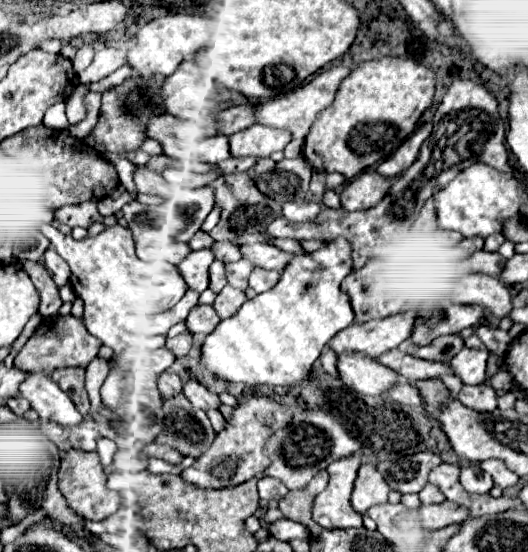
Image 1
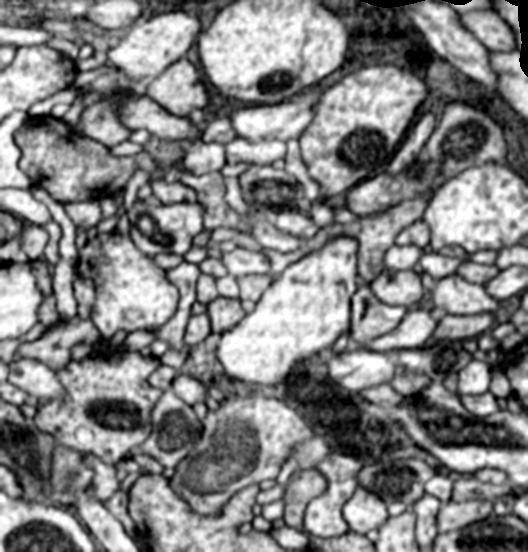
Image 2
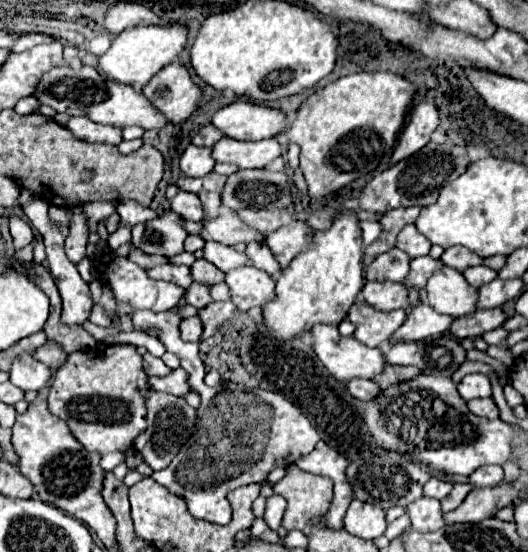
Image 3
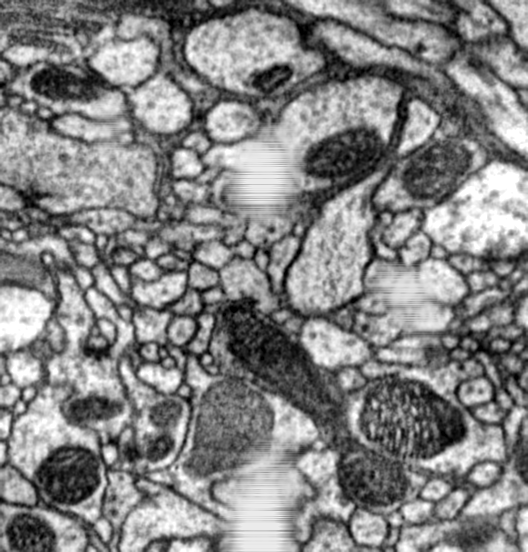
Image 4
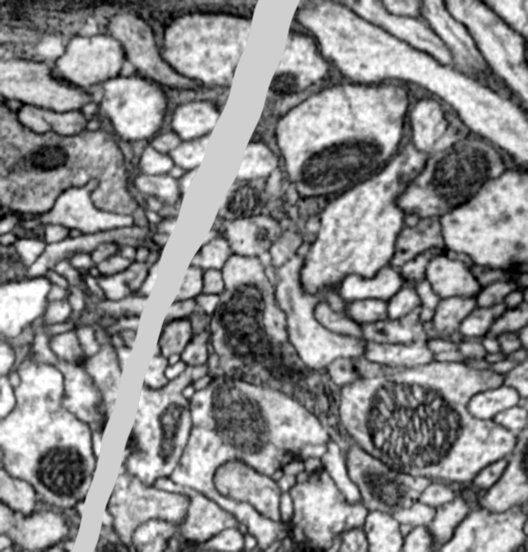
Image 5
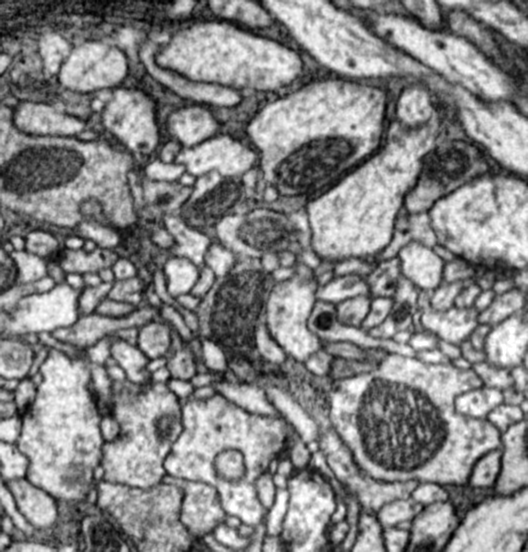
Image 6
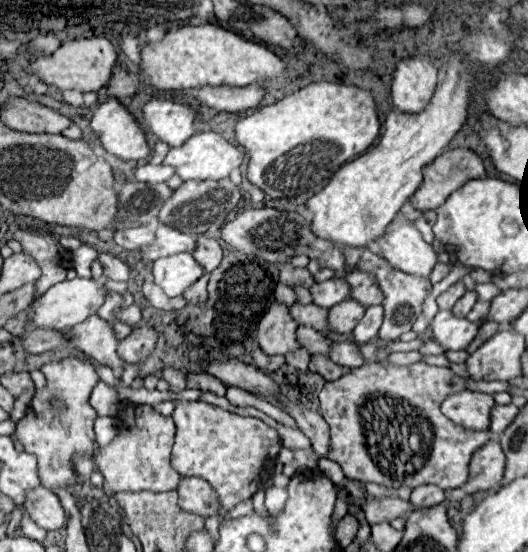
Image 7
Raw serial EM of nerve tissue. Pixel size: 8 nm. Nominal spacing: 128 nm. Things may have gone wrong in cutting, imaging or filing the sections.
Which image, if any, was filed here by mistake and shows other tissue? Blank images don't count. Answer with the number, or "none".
none

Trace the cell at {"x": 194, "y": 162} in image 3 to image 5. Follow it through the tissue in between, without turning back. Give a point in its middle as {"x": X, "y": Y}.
{"x": 152, "y": 162}

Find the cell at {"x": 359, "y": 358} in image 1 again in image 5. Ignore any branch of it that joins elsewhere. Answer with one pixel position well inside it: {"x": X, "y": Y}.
{"x": 316, "y": 345}

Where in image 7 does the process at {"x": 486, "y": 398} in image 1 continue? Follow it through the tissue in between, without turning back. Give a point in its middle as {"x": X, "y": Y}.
{"x": 502, "y": 417}

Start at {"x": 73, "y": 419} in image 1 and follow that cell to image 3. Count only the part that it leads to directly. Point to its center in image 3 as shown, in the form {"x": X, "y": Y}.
{"x": 28, "y": 374}

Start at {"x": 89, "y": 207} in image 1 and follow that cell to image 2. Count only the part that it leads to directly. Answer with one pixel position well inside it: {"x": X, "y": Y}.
{"x": 88, "y": 214}

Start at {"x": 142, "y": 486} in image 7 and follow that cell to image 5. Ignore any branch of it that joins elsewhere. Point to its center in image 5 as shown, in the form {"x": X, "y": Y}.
{"x": 159, "y": 438}

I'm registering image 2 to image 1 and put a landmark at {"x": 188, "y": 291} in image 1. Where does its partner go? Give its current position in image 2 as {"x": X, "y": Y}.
{"x": 187, "y": 299}

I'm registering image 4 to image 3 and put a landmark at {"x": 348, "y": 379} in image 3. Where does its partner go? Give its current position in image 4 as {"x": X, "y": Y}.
{"x": 348, "y": 379}

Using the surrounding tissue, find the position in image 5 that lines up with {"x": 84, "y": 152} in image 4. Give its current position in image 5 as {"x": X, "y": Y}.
{"x": 68, "y": 147}

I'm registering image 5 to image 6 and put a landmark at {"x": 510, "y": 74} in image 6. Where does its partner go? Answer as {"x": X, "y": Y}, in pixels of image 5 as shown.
{"x": 522, "y": 78}

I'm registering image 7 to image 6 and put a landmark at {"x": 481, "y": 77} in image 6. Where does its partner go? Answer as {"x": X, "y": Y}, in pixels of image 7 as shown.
{"x": 481, "y": 77}

